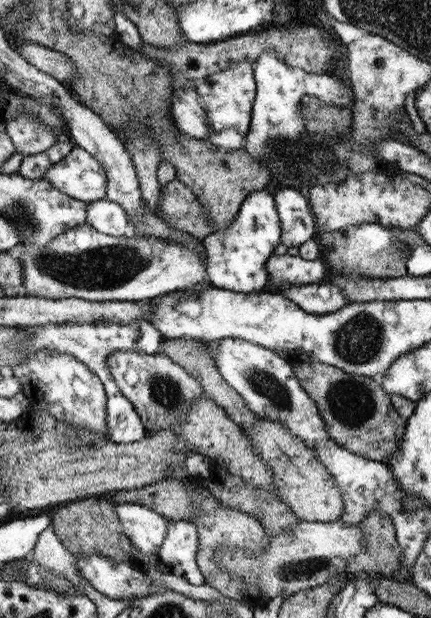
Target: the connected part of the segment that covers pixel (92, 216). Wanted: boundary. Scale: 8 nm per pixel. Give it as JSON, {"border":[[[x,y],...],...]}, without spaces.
{"border":[[[109,198],[97,200],[88,204],[88,221],[102,234],[122,236],[131,232],[130,220],[125,210]]]}

